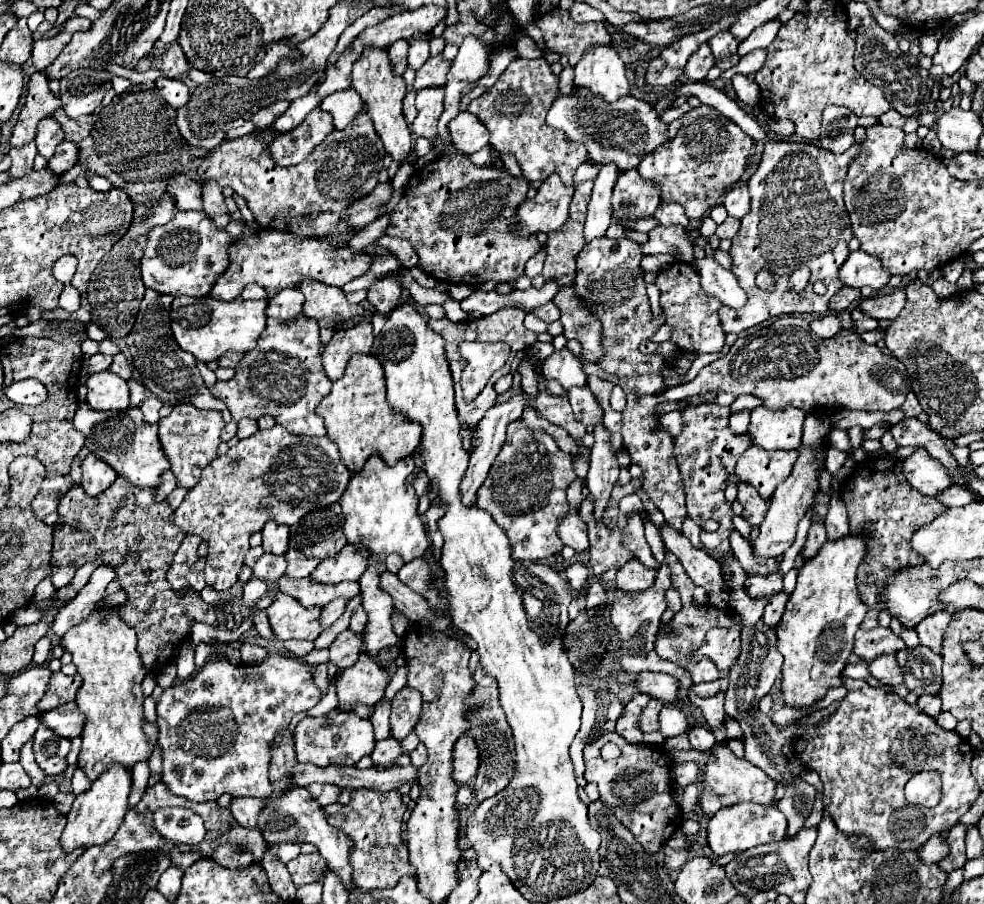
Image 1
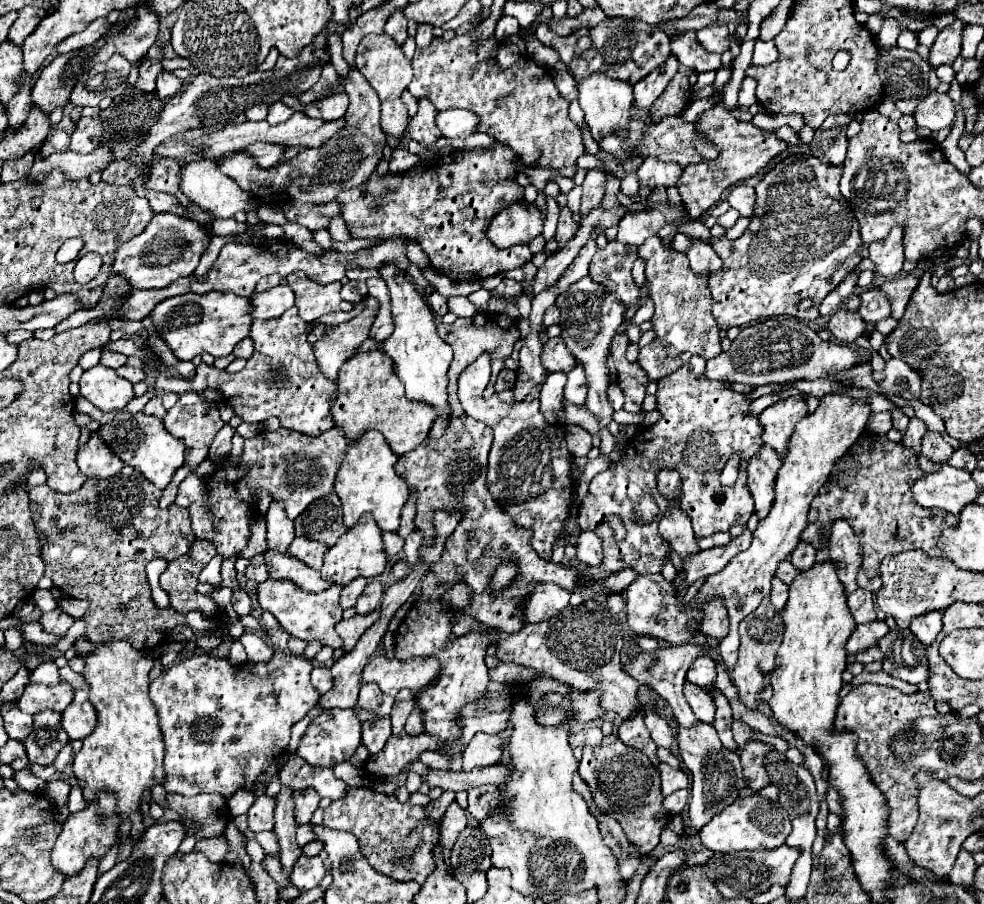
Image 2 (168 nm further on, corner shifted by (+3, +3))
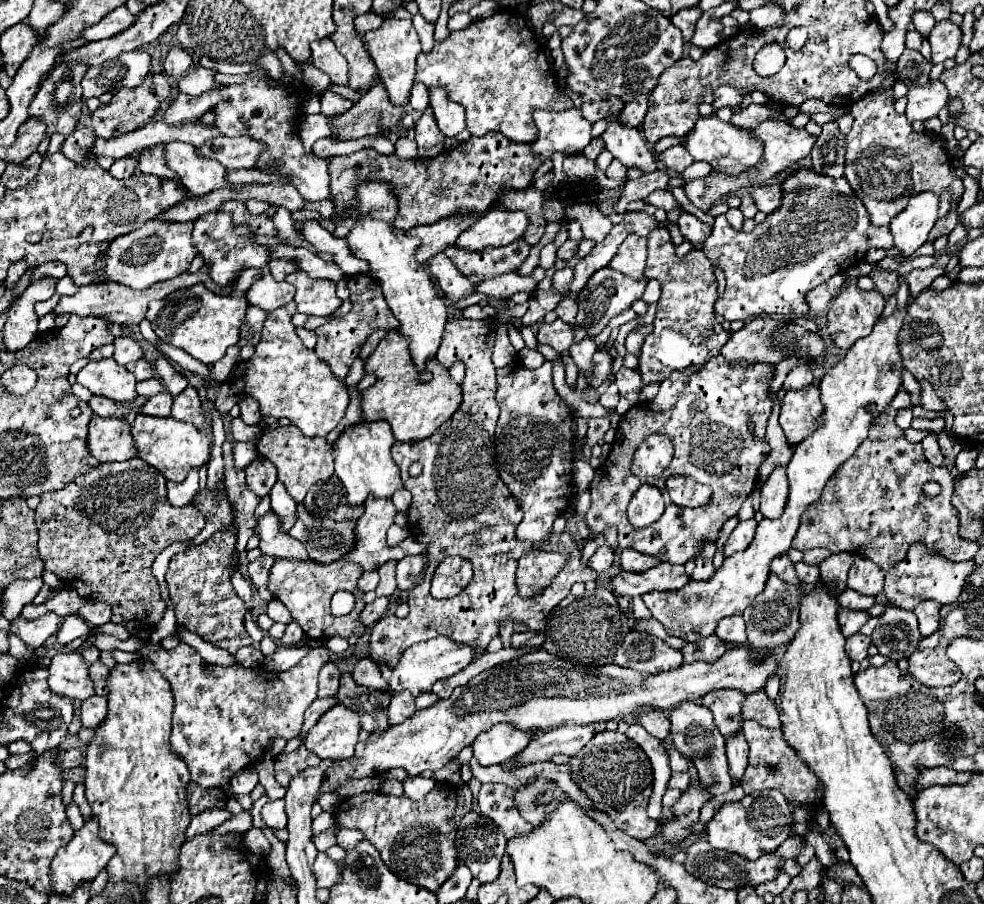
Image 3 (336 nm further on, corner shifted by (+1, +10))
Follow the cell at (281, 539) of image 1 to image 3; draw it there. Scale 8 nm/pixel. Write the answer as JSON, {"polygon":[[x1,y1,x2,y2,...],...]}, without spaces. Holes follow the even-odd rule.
{"polygon":[[276,483,270,491,270,499,272,499,272,511,278,515,280,519,280,527,282,531,290,531,290,527,296,523,296,503,294,499,286,493,286,487,282,483]]}

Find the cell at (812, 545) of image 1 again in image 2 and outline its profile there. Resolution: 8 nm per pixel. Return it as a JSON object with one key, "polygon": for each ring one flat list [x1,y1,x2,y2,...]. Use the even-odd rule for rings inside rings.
{"polygon":[[800,542,796,546,796,550,792,552,792,556,790,556,790,562,800,570,810,568,814,564,814,560,816,560,816,548,808,542]]}

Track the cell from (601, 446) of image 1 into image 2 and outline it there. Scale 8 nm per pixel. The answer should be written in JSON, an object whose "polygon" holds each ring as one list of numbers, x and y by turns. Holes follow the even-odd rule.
{"polygon":[[590,276,582,278,580,282,576,282,576,286,572,286,572,290,568,290,568,294,560,294,560,298,556,300,556,306,562,310,562,338,566,340,566,346,570,348,570,352,574,354,574,358,578,362,584,364,586,376,588,376,588,398,586,398,586,408,600,420,600,452,602,454,610,454,616,446,614,436,608,432,608,422,612,420,612,406,606,398,606,388,608,388,608,346,612,342,612,336,616,332,616,328,624,322,624,304,612,294,608,292,604,286,600,286,598,282,594,282]]}

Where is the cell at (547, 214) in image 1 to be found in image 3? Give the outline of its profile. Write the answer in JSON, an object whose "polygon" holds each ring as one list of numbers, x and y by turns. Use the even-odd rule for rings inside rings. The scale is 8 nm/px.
{"polygon":[[494,203,482,213,472,227,468,227,456,239,458,247,480,251,484,247,502,247,520,239,528,227,524,211,506,211,502,203]]}

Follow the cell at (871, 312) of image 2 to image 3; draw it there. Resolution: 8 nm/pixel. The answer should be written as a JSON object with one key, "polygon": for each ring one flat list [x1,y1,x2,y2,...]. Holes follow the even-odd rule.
{"polygon":[[876,269,870,273,872,281,876,283,876,289,882,293,882,297,888,301,892,295,896,295,898,291,898,275,896,273,890,273,890,271,882,271,882,269]]}

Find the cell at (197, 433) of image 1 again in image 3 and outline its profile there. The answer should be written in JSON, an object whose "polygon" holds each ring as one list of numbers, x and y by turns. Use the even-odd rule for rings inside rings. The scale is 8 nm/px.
{"polygon":[[186,387,180,395,174,397,174,405,172,405,172,417,178,421,188,421,192,425,196,425,198,429,204,427,204,409,202,409,202,401,198,397,198,391,194,387]]}

